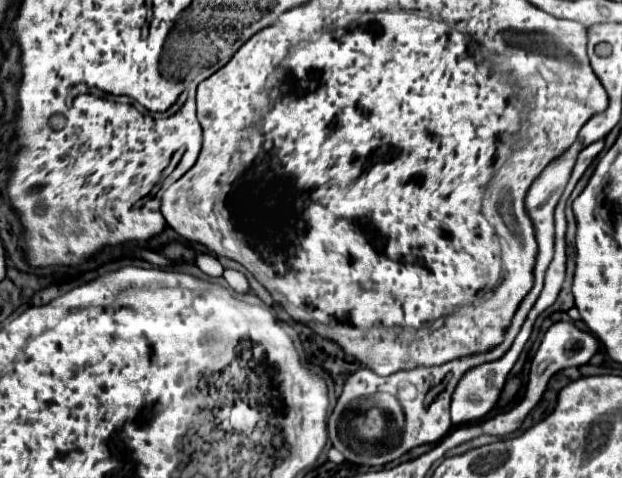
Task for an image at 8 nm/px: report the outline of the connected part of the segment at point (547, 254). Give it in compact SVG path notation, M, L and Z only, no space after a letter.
M565 150L559 158L555 158L555 162L549 162L547 168L543 170L543 174L539 174L539 178L535 178L535 182L529 186L527 190L527 198L525 198L525 210L535 226L535 240L539 242L539 250L537 250L537 256L535 256L535 282L533 282L533 288L527 292L527 298L523 298L523 302L519 304L519 310L515 312L515 318L511 320L511 326L507 328L507 334L505 334L505 340L511 344L521 328L521 324L525 322L527 318L527 312L531 310L531 306L535 304L541 288L543 288L543 274L553 258L553 208L569 180L569 174L571 174L571 168L573 168L575 162L571 162L571 150Z

